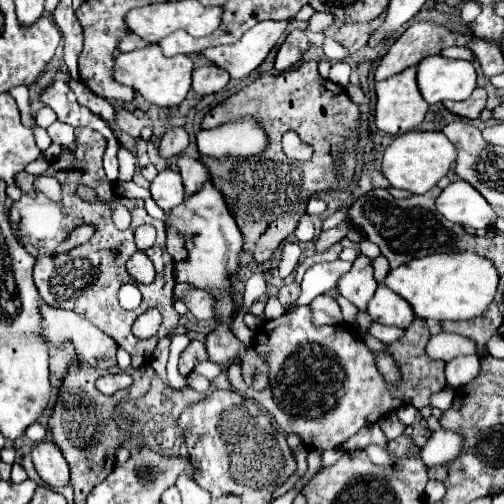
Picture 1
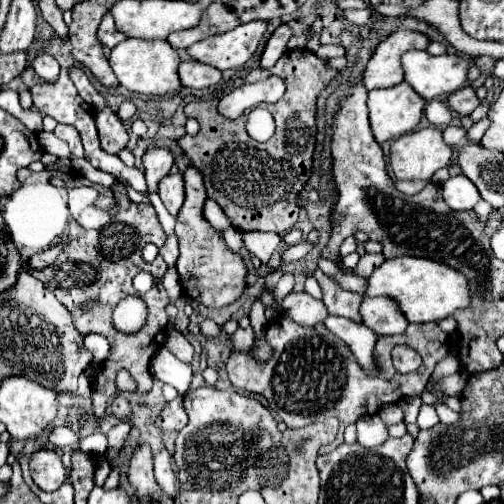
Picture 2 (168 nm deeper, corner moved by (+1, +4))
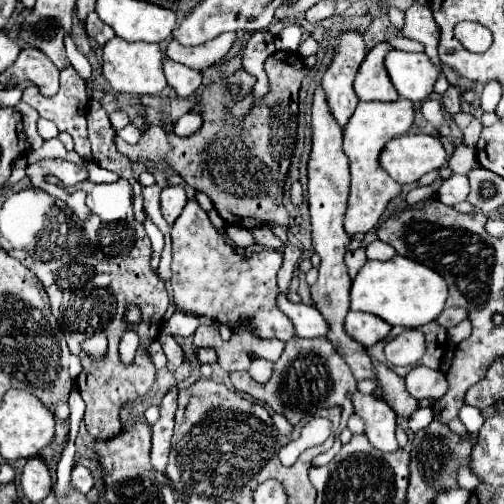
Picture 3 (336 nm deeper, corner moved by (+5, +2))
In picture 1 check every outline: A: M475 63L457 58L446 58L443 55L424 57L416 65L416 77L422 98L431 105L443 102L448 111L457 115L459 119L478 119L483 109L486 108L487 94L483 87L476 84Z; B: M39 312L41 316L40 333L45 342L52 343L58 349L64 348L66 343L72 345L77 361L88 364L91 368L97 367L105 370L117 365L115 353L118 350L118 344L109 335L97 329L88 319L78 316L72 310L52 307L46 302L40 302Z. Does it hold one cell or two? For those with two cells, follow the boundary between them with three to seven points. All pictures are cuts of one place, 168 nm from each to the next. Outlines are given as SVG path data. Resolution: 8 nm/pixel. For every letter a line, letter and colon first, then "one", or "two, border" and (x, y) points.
A: two, border (476, 85), (466, 98), (442, 101)
B: one

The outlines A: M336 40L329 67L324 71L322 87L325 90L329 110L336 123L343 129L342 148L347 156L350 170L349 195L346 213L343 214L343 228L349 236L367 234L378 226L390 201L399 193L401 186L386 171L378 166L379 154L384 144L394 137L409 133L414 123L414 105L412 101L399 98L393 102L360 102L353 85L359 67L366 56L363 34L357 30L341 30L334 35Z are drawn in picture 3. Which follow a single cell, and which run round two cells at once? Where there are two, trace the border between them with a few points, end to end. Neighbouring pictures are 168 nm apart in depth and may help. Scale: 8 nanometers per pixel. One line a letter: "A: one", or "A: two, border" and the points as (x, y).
A: two, border (360, 102), (354, 108), (343, 128)

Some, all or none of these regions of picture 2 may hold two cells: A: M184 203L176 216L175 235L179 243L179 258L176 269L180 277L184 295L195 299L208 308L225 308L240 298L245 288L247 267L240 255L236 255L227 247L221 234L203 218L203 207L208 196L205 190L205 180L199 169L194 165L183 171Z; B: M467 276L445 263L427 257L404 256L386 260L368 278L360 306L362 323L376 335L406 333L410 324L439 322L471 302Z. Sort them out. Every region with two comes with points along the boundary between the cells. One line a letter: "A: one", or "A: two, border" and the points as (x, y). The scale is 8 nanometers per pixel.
A: one
B: two, border (364, 295), (389, 296), (398, 305), (399, 310), (410, 323)

